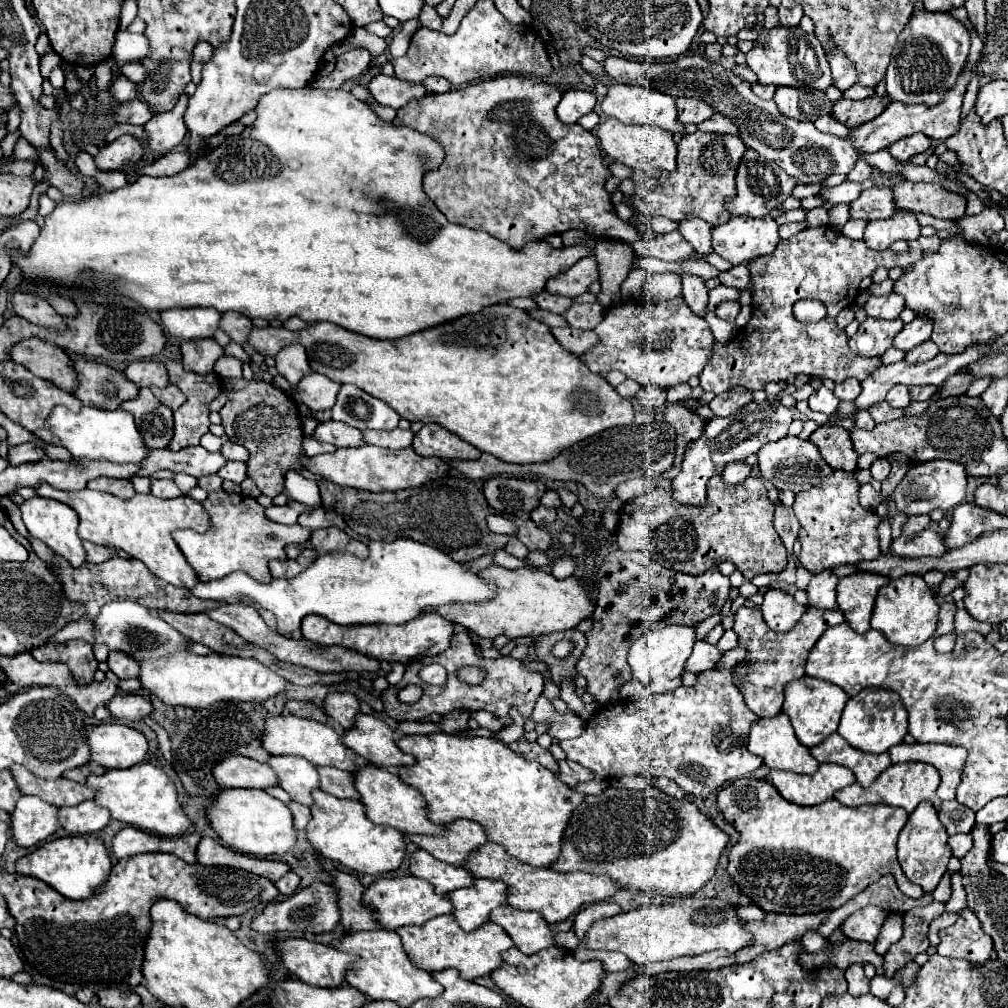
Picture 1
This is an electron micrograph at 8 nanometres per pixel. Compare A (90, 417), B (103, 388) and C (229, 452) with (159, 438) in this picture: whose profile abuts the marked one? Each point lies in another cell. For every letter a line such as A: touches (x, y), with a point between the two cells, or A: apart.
A: touches (136, 426)
B: touches (130, 399)
C: apart

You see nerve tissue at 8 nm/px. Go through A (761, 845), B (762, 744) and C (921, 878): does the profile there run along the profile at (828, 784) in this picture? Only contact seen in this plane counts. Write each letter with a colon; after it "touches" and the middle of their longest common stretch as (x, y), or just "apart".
A: touches (791, 801)
B: touches (795, 771)
C: apart

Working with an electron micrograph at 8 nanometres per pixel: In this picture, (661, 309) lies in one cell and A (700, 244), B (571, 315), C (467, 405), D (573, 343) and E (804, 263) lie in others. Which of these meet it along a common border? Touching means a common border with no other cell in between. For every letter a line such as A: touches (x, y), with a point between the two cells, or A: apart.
A: apart
B: touches (600, 320)
C: touches (590, 369)
D: touches (593, 345)
E: touches (707, 359)

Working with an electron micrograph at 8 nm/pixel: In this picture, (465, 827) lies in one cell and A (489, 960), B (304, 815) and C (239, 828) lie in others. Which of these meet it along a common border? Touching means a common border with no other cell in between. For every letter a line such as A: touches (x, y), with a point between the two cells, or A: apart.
A: apart
B: apart
C: apart

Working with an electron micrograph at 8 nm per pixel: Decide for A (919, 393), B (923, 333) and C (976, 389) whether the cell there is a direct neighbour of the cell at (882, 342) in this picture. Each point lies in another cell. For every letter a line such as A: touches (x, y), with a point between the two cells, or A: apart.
A: apart
B: touches (896, 335)
C: apart

